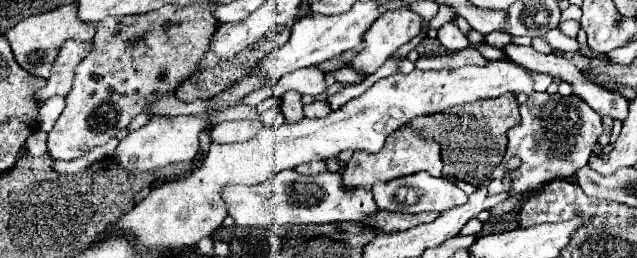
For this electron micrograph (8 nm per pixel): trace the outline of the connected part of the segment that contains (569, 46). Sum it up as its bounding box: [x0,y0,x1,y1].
[544,27,584,55]

